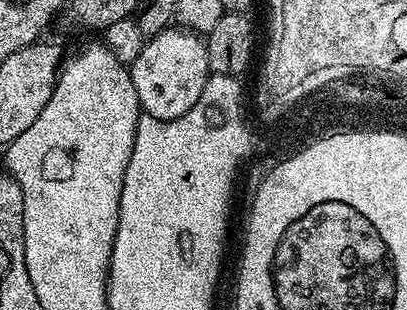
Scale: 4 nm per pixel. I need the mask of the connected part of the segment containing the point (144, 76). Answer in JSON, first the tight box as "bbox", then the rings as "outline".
{"bbox":[128,25,212,119],"outline":[[[171,25],[158,35],[151,35],[143,42],[142,51],[136,57],[134,63],[128,67],[132,77],[132,85],[136,85],[136,97],[138,106],[143,112],[157,119],[175,119],[184,117],[196,101],[200,101],[200,93],[204,93],[204,85],[210,79],[212,74],[206,44],[193,31],[179,29]]]}

